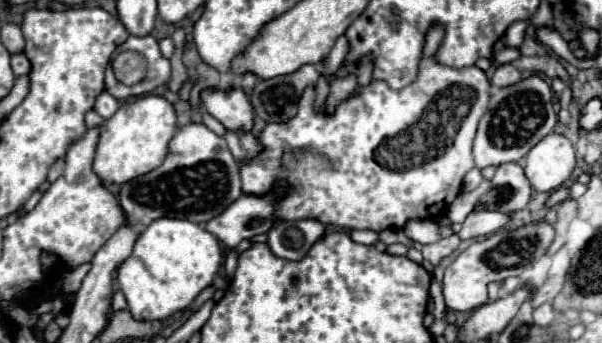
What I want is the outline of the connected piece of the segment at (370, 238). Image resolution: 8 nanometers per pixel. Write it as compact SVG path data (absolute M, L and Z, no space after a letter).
M352 231L350 237L356 241L356 243L362 243L362 245L374 245L378 241L378 233L376 231Z

